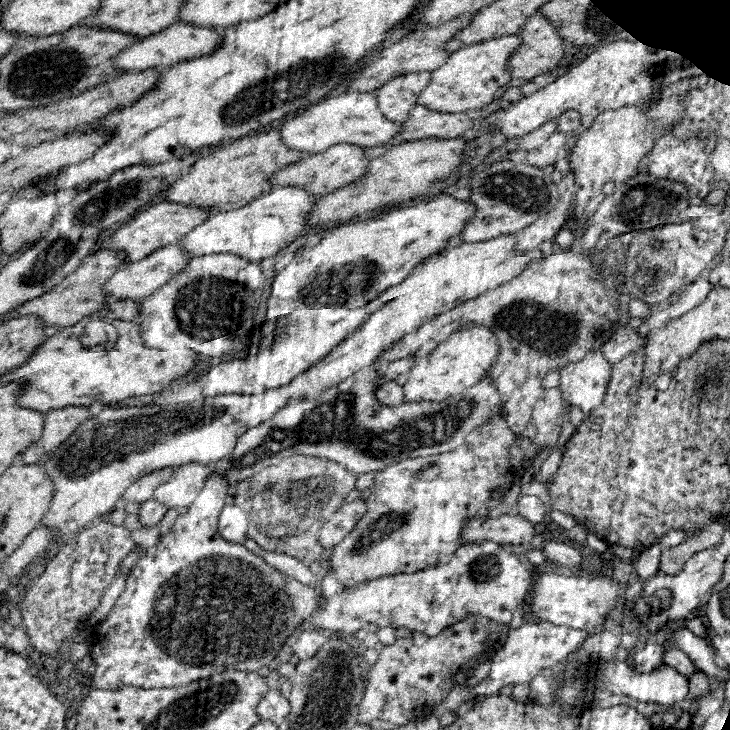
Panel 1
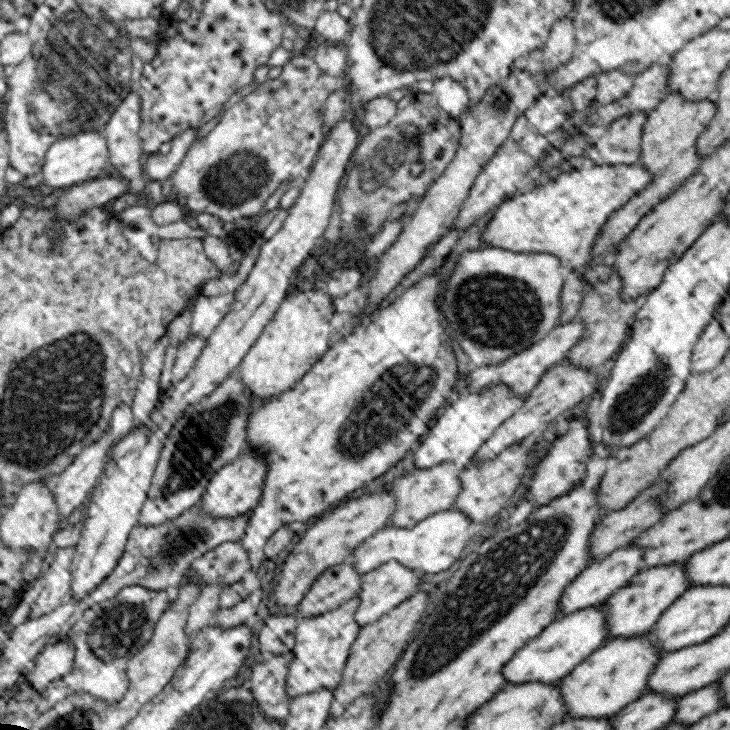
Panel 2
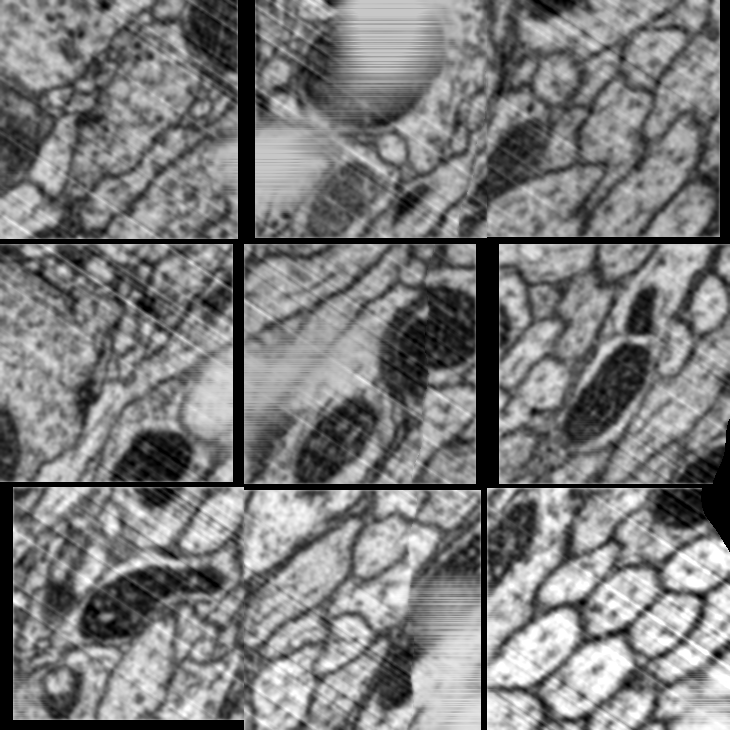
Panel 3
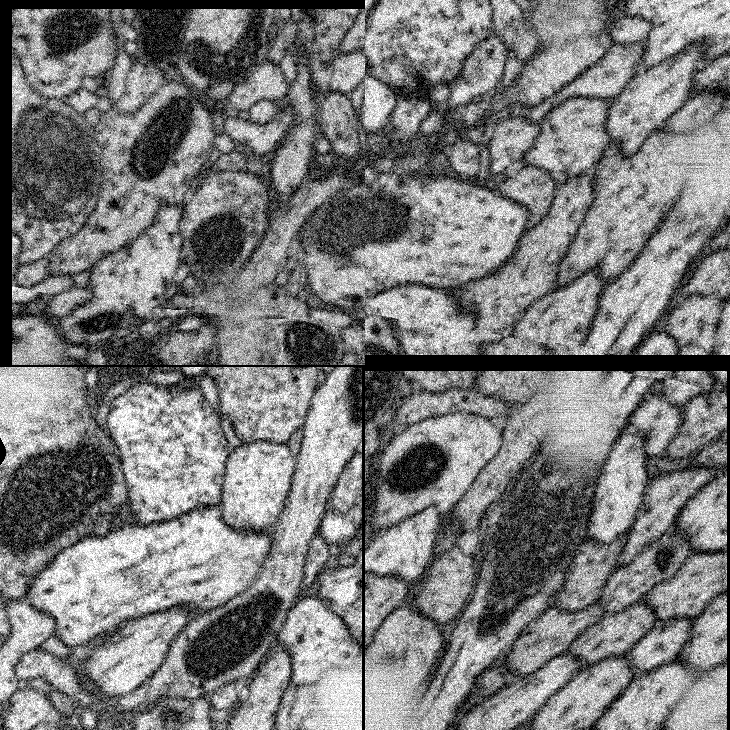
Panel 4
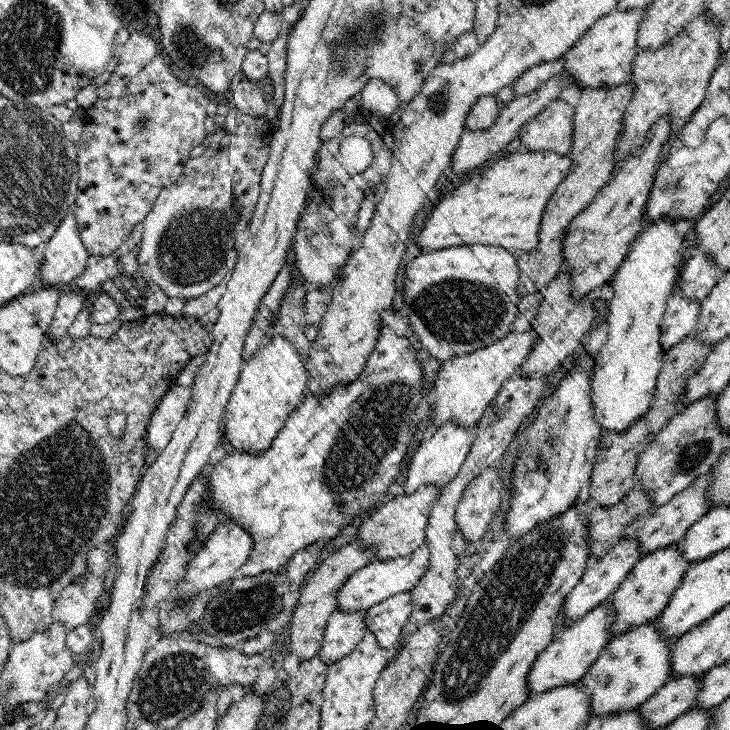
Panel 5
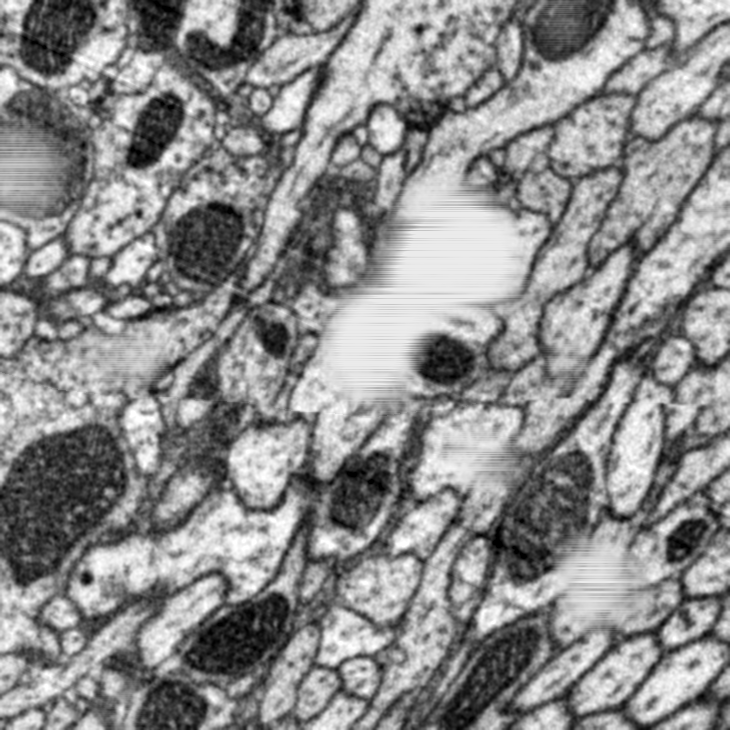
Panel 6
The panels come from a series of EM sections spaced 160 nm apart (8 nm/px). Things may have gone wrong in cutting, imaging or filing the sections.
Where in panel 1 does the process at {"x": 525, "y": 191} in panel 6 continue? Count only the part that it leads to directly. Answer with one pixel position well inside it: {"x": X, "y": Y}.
{"x": 57, "y": 424}

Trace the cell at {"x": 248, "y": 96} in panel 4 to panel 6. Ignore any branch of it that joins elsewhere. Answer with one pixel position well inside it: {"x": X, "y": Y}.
{"x": 292, "y": 54}

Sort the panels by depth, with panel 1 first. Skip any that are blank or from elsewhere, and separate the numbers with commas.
1, 3, 2, 5, 6, 4

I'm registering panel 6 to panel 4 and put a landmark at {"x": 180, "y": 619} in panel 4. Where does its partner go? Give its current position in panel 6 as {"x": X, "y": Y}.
{"x": 183, "y": 616}

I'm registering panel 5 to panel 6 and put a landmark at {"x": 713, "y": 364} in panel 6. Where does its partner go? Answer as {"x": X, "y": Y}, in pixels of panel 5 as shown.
{"x": 719, "y": 290}

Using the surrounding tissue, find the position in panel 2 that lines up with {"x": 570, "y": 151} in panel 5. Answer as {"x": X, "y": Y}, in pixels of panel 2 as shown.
{"x": 618, "y": 172}

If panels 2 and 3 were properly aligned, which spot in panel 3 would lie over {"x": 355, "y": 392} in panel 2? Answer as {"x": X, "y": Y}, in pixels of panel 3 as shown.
{"x": 282, "y": 447}

